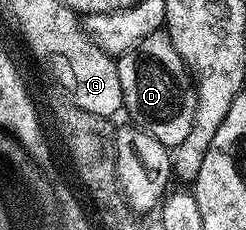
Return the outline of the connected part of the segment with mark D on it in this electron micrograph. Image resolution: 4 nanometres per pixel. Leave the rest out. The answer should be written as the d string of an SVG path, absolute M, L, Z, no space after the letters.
M160 29L152 32L152 36L144 36L142 43L129 54L121 55L117 63L125 113L130 113L137 125L156 136L160 144L177 148L184 136L192 132L198 100L192 89L192 75L170 42L169 34Z

